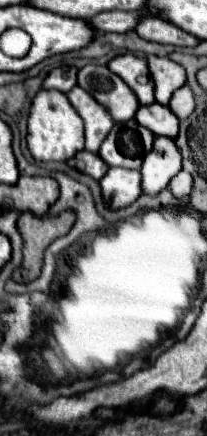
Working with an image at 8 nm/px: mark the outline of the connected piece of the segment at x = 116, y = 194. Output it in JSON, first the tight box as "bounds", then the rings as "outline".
{"bounds":[101,168,141,208],"outline":[[[111,168],[105,178],[101,178],[101,188],[105,200],[109,200],[113,208],[127,206],[135,202],[141,194],[141,172]]]}

